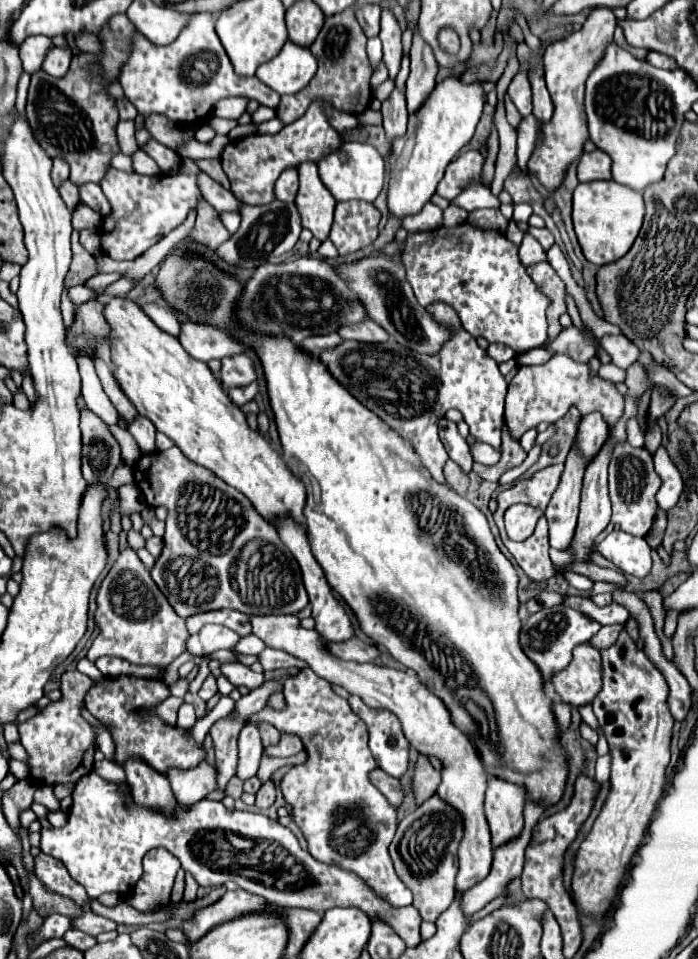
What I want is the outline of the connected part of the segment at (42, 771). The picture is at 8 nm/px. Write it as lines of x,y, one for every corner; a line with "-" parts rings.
71,670
61,676
61,692
63,698
59,702
51,702
31,720
19,724
21,744
29,754
29,772
33,778
41,780
43,784
65,784
65,782
79,782
85,774
93,770
93,752
95,752
95,734
91,724
79,714
83,706
83,698
87,690
95,682
85,674

